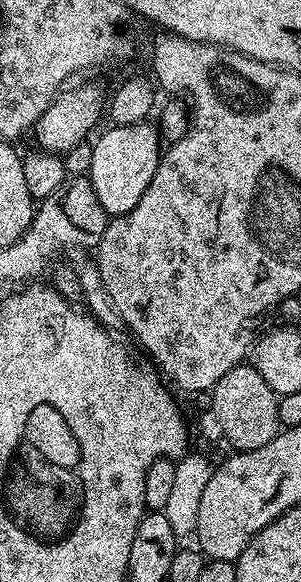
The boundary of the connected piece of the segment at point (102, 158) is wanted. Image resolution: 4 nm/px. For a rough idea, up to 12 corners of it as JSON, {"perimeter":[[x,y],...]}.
{"perimeter":[[150,121],[94,139],[89,177],[108,216],[129,213],[157,172]]}

